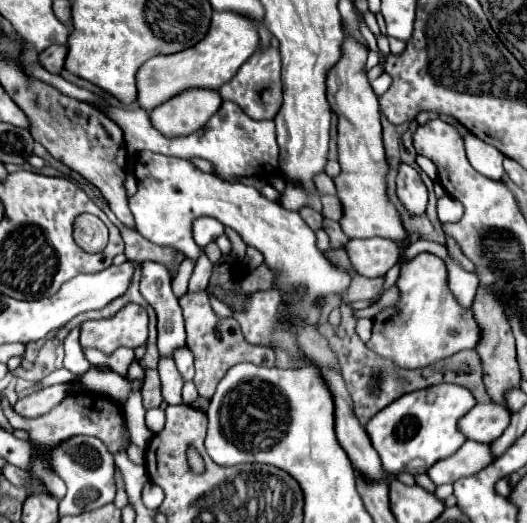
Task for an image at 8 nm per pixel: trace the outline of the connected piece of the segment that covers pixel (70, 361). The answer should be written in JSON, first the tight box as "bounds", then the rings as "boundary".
{"bounds":[64,329,110,375],"boundary":[[[74,329],[70,331],[70,335],[64,339],[64,351],[66,351],[66,357],[64,357],[64,367],[72,373],[78,373],[78,375],[84,375],[86,371],[90,369],[96,369],[96,371],[108,371],[110,367],[108,365],[92,365],[86,355],[82,353],[82,349],[78,347],[78,333],[80,329]]]}

